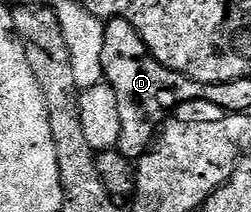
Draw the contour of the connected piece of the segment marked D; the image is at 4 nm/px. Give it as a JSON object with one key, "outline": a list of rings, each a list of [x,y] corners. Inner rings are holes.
{"outline":[[[111,20],[105,24],[103,66],[104,79],[113,87],[119,98],[121,133],[116,151],[125,155],[130,162],[136,162],[150,151],[158,135],[159,125],[166,119],[165,99],[173,92],[169,83],[175,80],[174,73],[164,68],[147,50],[147,46],[133,31],[131,22],[126,20]]]}

